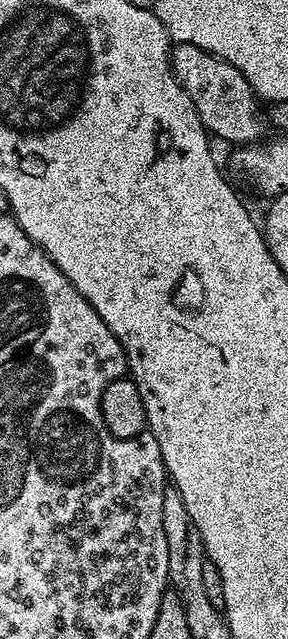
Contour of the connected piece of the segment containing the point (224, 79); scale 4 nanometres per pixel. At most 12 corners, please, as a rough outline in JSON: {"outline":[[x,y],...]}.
{"outline":[[177,44],[172,70],[213,138],[259,142],[261,102],[238,67]]}

